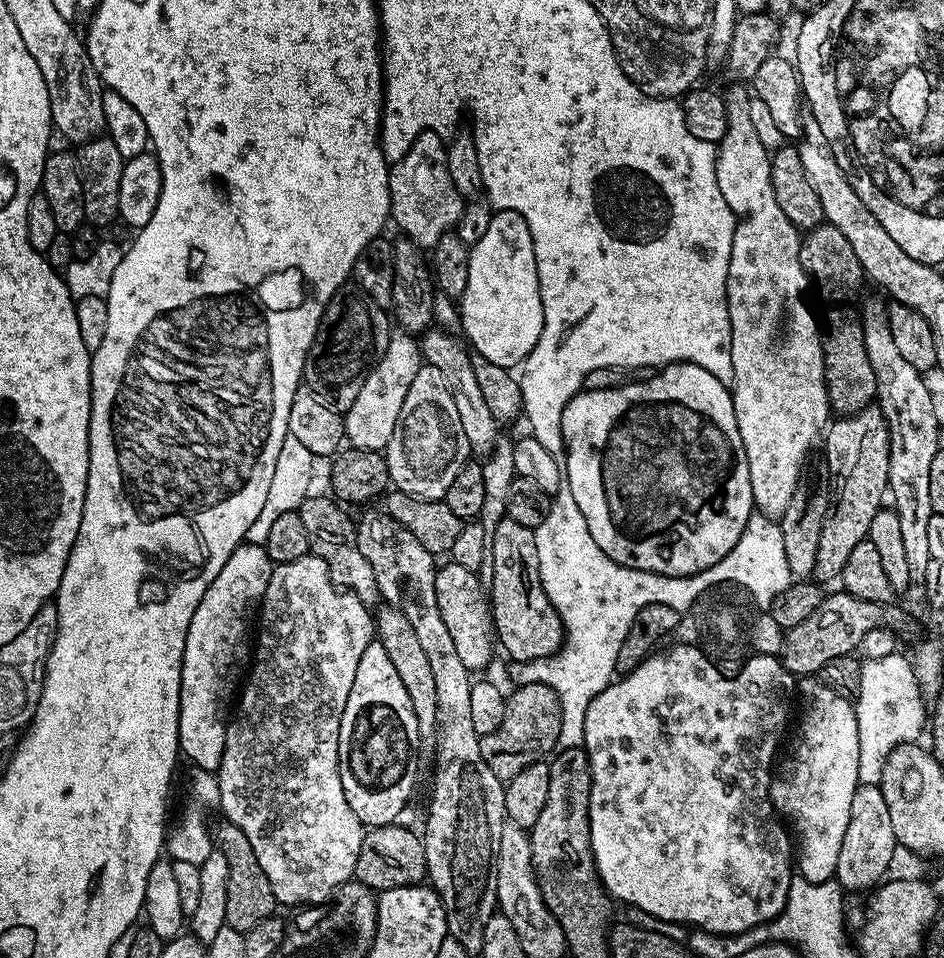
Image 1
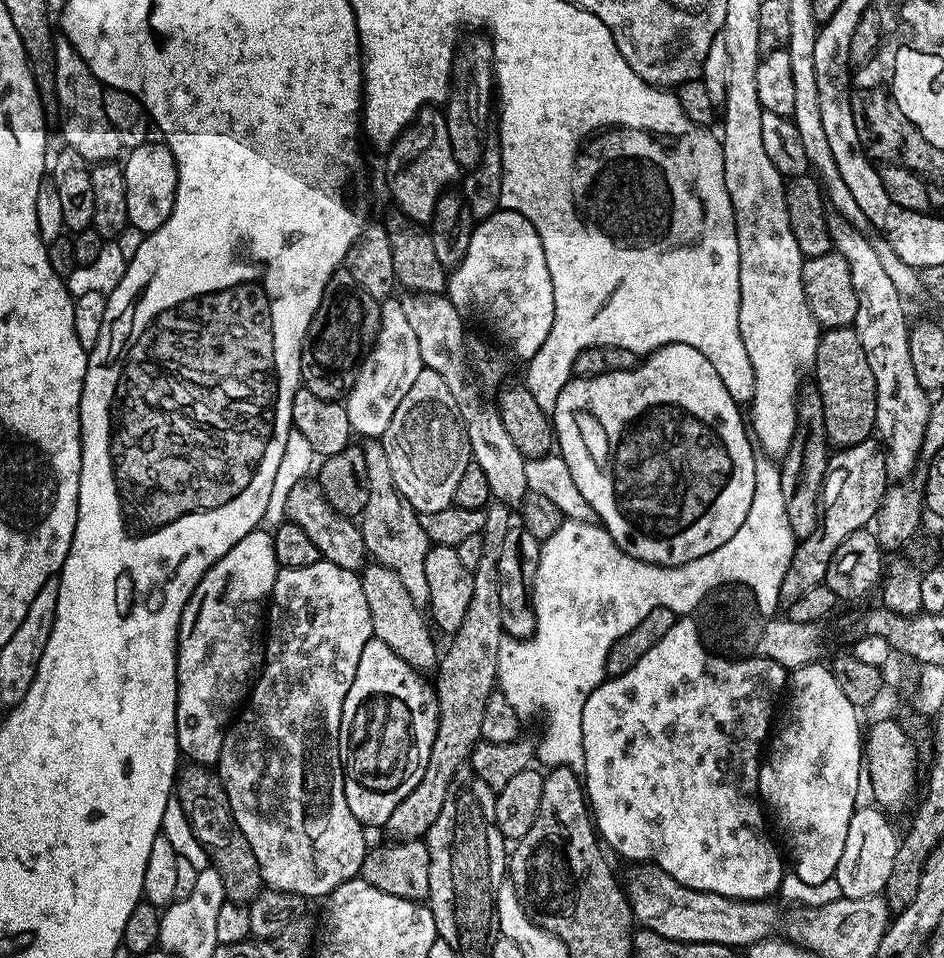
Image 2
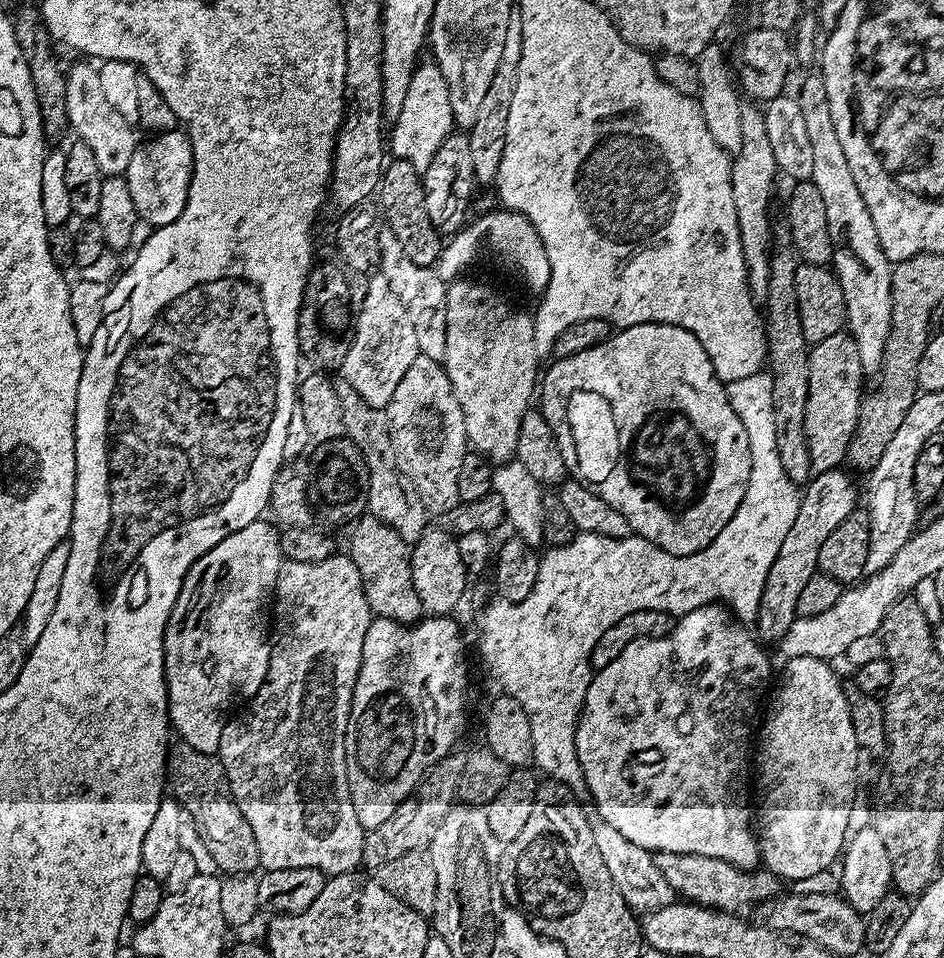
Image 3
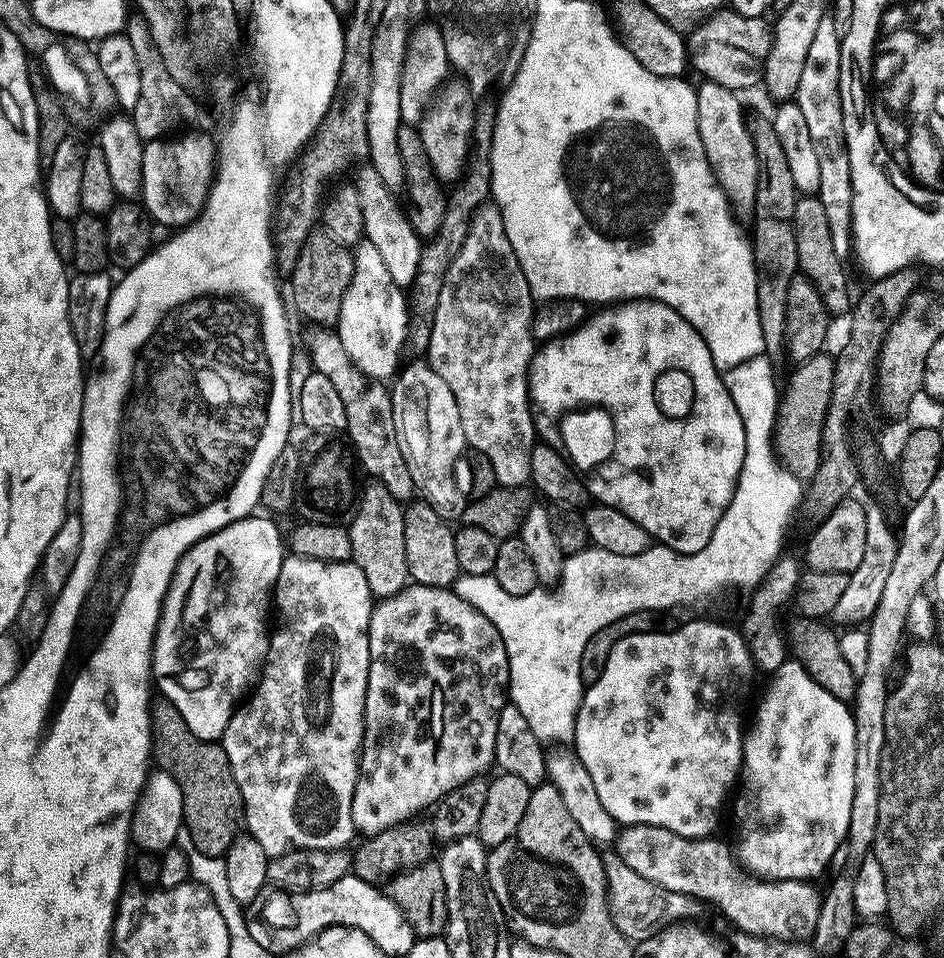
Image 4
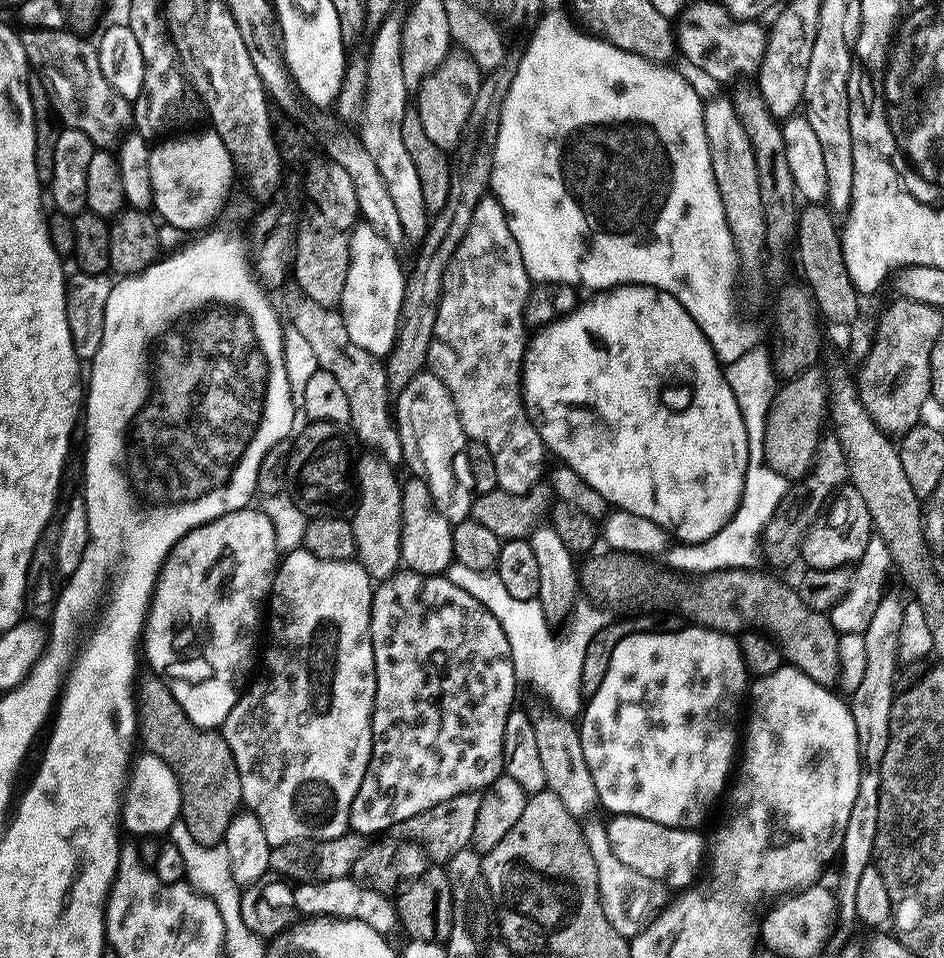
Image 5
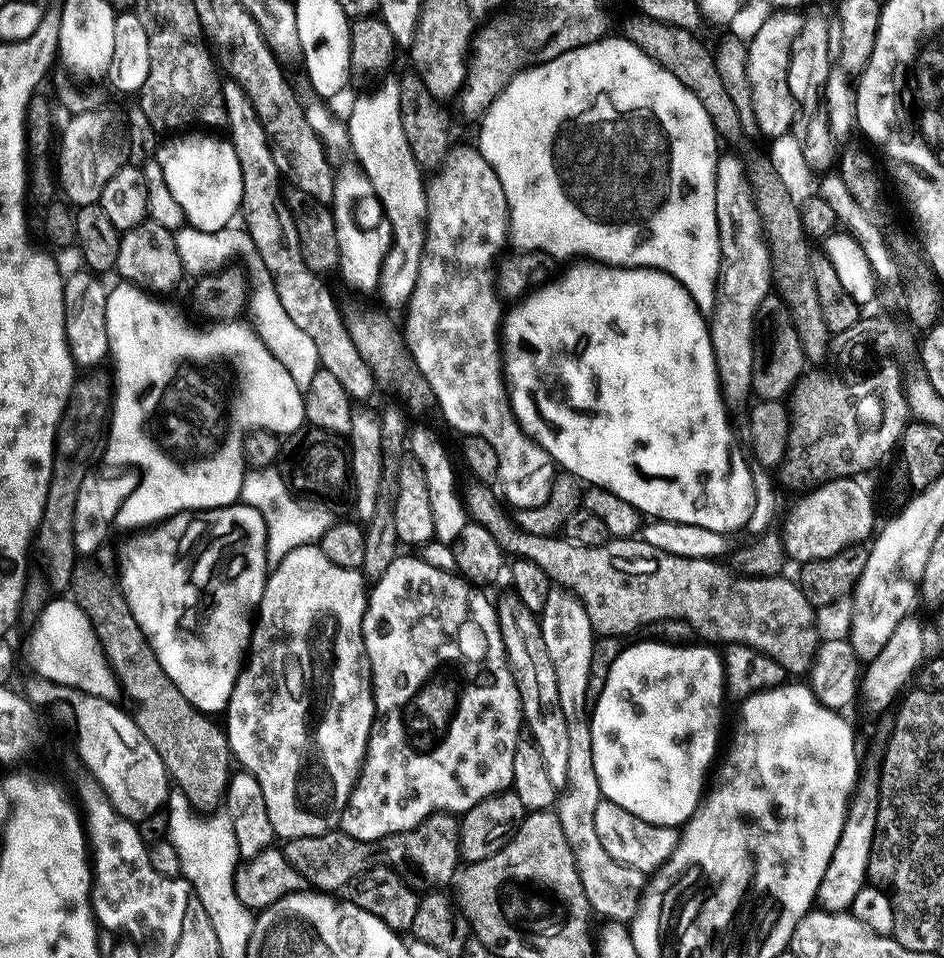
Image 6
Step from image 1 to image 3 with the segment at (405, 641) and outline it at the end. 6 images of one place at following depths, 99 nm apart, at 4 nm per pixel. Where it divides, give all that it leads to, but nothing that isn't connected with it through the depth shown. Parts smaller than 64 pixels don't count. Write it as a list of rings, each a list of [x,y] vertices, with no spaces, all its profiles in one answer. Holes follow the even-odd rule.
[[[365,514],[355,521],[352,530],[350,559],[362,578],[369,613],[397,620],[400,624],[417,623],[421,619],[422,609],[418,590],[414,590],[409,541],[402,539],[393,528],[387,528],[371,514]]]

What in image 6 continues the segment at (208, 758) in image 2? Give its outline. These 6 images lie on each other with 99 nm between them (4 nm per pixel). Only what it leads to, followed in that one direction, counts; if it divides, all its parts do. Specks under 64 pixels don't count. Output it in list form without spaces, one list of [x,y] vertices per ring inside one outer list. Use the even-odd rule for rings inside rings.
[[[242,502],[227,504],[221,508],[205,508],[193,513],[180,512],[179,515],[173,516],[163,521],[162,526],[139,535],[136,544],[132,544],[124,552],[124,570],[118,574],[118,584],[128,599],[128,609],[134,614],[138,626],[142,626],[142,634],[150,642],[162,670],[182,690],[182,694],[193,704],[199,712],[205,714],[223,713],[228,706],[228,699],[236,685],[236,678],[240,674],[242,661],[249,651],[252,642],[252,630],[254,627],[254,617],[257,615],[260,599],[264,593],[264,583],[268,581],[270,565],[266,558],[266,526],[262,522],[262,514]]]

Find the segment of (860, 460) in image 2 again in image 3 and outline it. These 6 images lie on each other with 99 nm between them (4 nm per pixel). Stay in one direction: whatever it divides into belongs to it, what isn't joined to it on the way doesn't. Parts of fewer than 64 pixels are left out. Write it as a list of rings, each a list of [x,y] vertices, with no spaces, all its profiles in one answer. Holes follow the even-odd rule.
[[[844,470],[817,472],[803,489],[794,526],[790,526],[790,534],[786,534],[778,550],[778,558],[771,566],[770,574],[774,575],[774,579],[762,590],[760,609],[754,621],[755,635],[761,641],[779,642],[790,630],[791,624],[797,618],[798,598],[806,582],[810,582],[810,578],[815,576],[819,569],[818,554],[822,554],[826,538],[830,538],[830,534],[834,534],[834,530],[838,530],[838,526],[842,526],[848,521],[848,517],[857,511],[856,484],[847,475],[852,477]]]

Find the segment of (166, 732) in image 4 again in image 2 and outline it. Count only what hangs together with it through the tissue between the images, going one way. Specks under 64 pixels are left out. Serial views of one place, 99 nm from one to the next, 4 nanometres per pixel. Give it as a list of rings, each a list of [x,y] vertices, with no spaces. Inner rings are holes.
[[[185,763],[176,774],[174,798],[182,802],[182,810],[186,810],[186,818],[194,834],[207,848],[211,867],[216,868],[222,878],[225,897],[233,904],[251,904],[265,887],[265,882],[258,870],[258,858],[254,858],[254,850],[250,850],[250,842],[246,842],[242,830],[238,830],[234,822],[228,795],[219,775],[211,767]]]

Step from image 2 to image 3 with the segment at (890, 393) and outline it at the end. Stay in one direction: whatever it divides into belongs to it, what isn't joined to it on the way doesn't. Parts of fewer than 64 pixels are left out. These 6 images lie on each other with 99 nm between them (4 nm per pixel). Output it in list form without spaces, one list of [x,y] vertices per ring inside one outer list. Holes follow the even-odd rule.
[[[819,75],[812,76],[798,93],[802,118],[806,121],[806,134],[810,138],[810,151],[814,153],[812,184],[818,186],[822,202],[826,202],[826,222],[830,222],[832,262],[842,294],[846,302],[847,331],[858,346],[858,358],[862,366],[874,374],[881,371],[887,336],[892,328],[891,276],[893,265],[878,242],[874,222],[862,194],[858,194],[858,182],[850,174],[842,142],[834,132],[834,117],[830,114],[830,102],[826,86]]]

